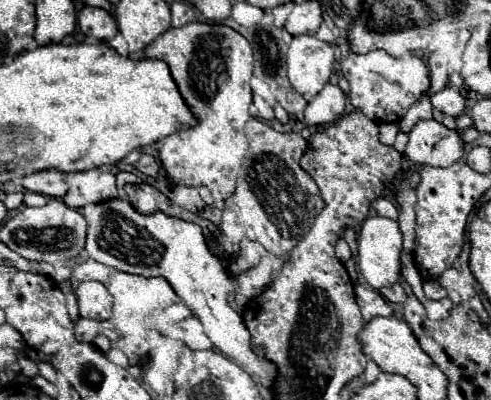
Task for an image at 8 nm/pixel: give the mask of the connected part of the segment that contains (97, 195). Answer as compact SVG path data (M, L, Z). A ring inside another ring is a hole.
M87 169L87 171L65 173L63 177L69 183L69 193L63 197L63 203L75 209L81 209L83 205L89 205L89 203L103 203L119 195L113 173Z

